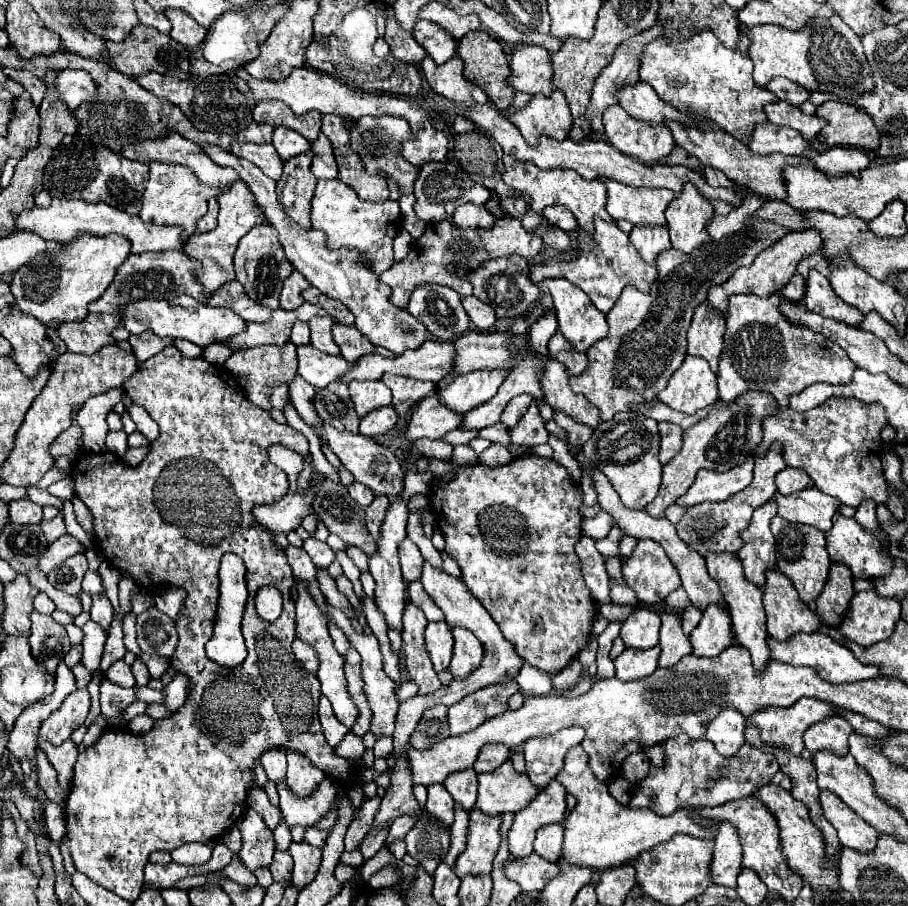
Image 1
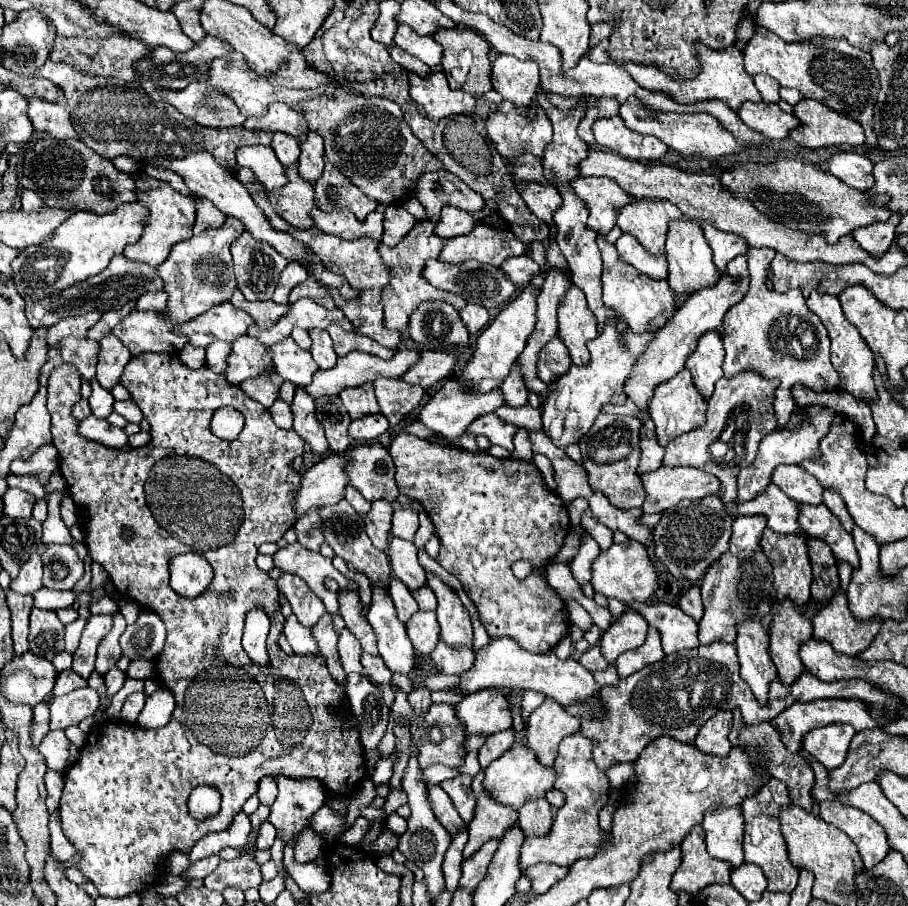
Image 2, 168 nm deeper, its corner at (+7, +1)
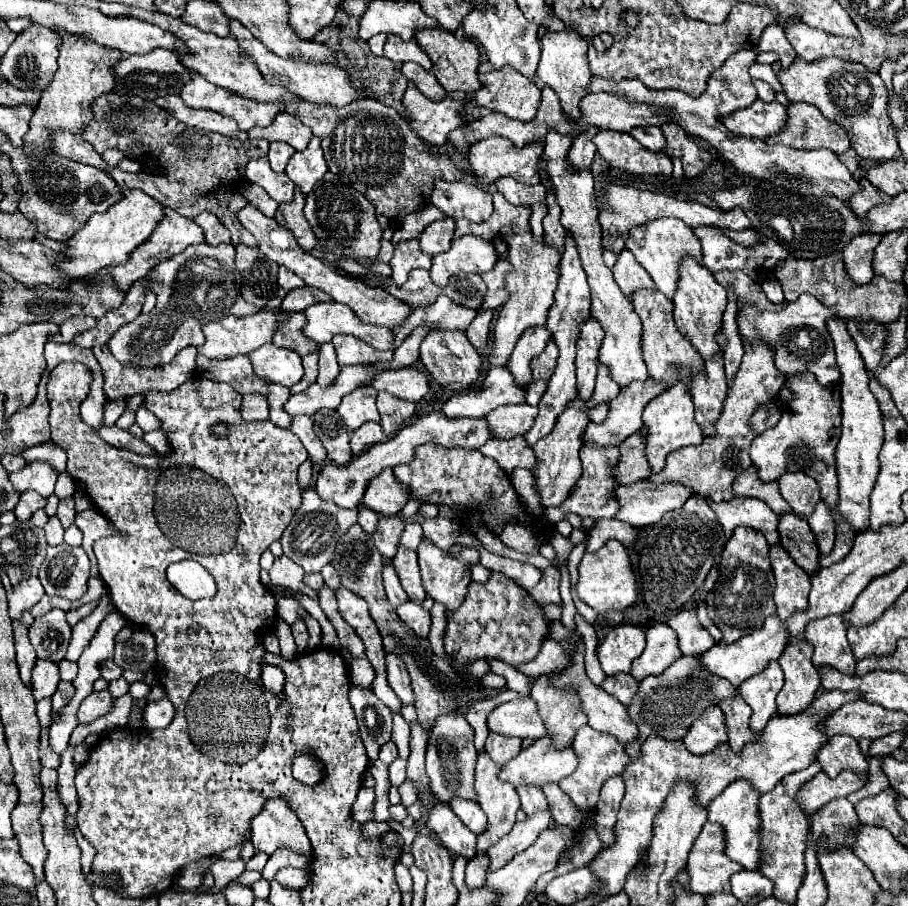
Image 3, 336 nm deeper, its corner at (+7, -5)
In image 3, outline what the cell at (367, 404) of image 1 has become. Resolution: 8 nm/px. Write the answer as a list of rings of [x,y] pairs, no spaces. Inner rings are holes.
[[[360,387],[358,391],[346,395],[338,405],[338,413],[350,429],[358,429],[366,421],[380,421],[374,387]]]

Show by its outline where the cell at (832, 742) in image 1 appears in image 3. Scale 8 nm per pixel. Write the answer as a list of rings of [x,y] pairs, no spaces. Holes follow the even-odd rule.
[[[834,735],[830,737],[818,751],[816,761],[828,777],[836,777],[842,769],[850,767],[856,771],[866,771],[868,761],[860,753],[858,741],[850,735]]]

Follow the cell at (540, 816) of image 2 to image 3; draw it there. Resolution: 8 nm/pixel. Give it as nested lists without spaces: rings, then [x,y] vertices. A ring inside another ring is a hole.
[[[518,787],[518,795],[520,795],[520,801],[522,801],[520,809],[528,817],[534,815],[536,811],[546,811],[548,809],[546,797],[544,797],[542,789],[538,789],[538,787]]]

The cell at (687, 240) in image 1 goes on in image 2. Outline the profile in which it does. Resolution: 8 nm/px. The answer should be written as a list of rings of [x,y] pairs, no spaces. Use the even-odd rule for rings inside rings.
[[[680,219],[680,221],[670,221],[668,229],[668,239],[666,239],[666,257],[668,257],[668,285],[676,295],[692,295],[704,287],[714,287],[720,279],[720,271],[716,269],[712,261],[712,249],[704,239],[704,233],[696,221],[690,219]]]

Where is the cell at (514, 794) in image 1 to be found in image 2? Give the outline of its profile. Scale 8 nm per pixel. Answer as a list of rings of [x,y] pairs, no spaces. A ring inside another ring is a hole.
[[[518,745],[508,749],[502,757],[498,757],[498,761],[490,763],[486,769],[486,779],[484,779],[484,789],[500,803],[504,805],[512,805],[514,809],[520,809],[522,803],[530,801],[530,799],[538,799],[544,797],[544,793],[548,789],[554,787],[556,781],[556,773],[554,767],[546,767],[538,761],[538,757],[534,757],[532,749],[526,749],[526,745]]]

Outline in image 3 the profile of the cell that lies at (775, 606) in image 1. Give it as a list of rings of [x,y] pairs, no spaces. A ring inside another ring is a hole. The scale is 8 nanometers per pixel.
[[[790,637],[778,663],[784,671],[784,687],[776,703],[782,715],[792,715],[794,711],[806,709],[814,699],[814,691],[820,687],[818,671],[812,665],[812,643]]]

